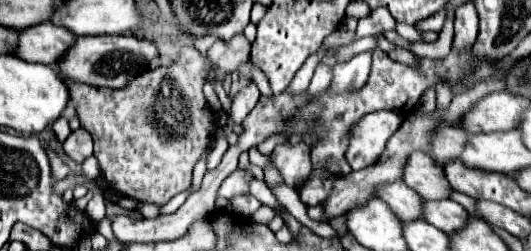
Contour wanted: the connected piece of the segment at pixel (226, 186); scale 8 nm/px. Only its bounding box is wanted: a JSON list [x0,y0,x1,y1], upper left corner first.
[218,170,250,198]

